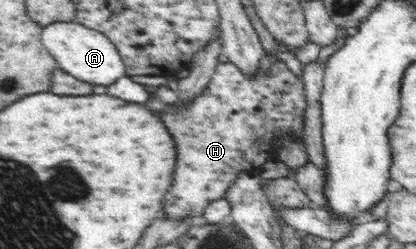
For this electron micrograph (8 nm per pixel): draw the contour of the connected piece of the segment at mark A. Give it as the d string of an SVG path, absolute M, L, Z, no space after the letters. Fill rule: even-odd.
M77 21L55 22L42 27L41 42L61 65L60 69L85 83L111 85L120 77L127 75L124 61L116 46L103 33L85 27Z

